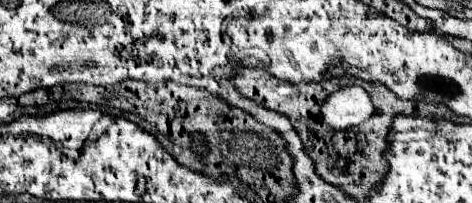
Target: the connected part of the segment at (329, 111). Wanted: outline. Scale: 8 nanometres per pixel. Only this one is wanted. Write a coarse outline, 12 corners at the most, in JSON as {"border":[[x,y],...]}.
{"border":[[344,87],[322,105],[322,119],[344,129],[374,113],[362,87]]}

